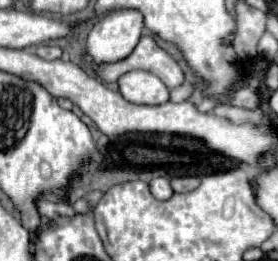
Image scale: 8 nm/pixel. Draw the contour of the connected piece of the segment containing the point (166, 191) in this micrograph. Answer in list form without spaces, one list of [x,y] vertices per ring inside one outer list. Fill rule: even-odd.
[[[153,178],[149,182],[149,188],[151,188],[151,194],[157,198],[157,200],[169,200],[173,196],[173,188],[169,184],[167,178]]]

